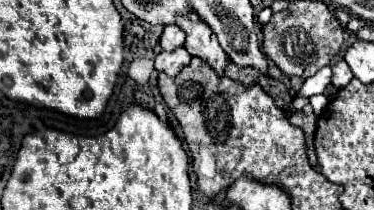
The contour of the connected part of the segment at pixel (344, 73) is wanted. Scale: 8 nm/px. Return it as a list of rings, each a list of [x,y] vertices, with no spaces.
[[[341,59],[341,61],[337,61],[331,69],[333,69],[333,79],[331,79],[331,83],[333,83],[337,89],[345,87],[345,85],[353,79],[353,73],[351,73],[349,65],[347,65],[343,59]]]

